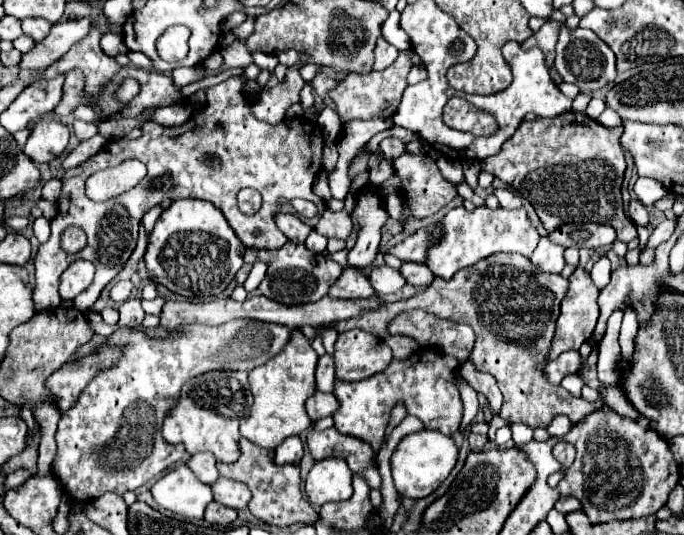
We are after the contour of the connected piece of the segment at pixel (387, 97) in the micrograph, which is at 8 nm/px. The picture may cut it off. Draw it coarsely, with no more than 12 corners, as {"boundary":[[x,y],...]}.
{"boundary":[[411,49],[367,75],[347,75],[331,99],[343,123],[395,113]]}

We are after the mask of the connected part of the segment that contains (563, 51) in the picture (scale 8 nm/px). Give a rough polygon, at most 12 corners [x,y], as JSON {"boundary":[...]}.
{"boundary":[[561,27],[555,67],[581,91],[615,81],[615,53],[587,29]]}

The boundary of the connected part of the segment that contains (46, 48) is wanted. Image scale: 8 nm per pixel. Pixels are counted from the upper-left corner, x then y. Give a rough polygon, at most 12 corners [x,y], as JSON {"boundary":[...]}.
{"boundary":[[89,19],[55,23],[21,57],[19,69],[47,69],[89,33]]}

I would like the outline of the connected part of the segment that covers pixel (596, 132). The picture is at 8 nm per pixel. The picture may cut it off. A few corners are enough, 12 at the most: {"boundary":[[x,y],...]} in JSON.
{"boundary":[[585,113],[521,123],[481,171],[527,197],[547,231],[611,225],[623,127]]}

